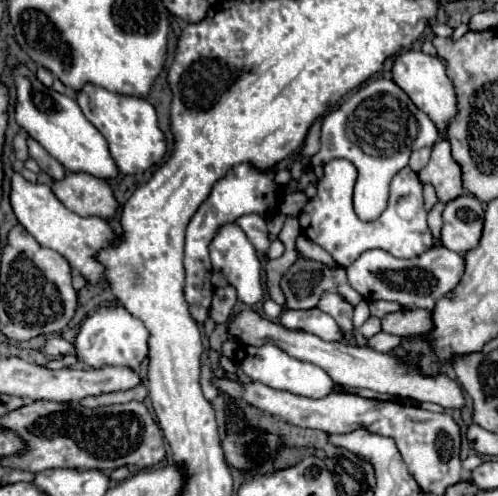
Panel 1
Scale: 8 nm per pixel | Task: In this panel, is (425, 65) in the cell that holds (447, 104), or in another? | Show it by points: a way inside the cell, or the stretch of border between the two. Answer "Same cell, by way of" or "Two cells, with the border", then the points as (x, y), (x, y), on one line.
Same cell, by way of (432, 86)

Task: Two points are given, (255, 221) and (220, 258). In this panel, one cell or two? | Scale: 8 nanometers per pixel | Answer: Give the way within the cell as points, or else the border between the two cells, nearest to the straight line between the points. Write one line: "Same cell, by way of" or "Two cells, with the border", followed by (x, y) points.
Two cells, with the border (236, 223), (241, 227), (243, 233), (247, 235), (247, 239), (253, 244), (259, 259), (263, 263)

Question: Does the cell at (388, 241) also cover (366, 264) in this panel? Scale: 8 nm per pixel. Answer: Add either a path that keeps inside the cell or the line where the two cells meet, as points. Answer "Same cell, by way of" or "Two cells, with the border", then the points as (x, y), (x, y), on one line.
Two cells, with the border (346, 268), (349, 268), (365, 251), (370, 251), (371, 249), (387, 251), (387, 253), (391, 253), (393, 257), (398, 257), (399, 259), (410, 259)

